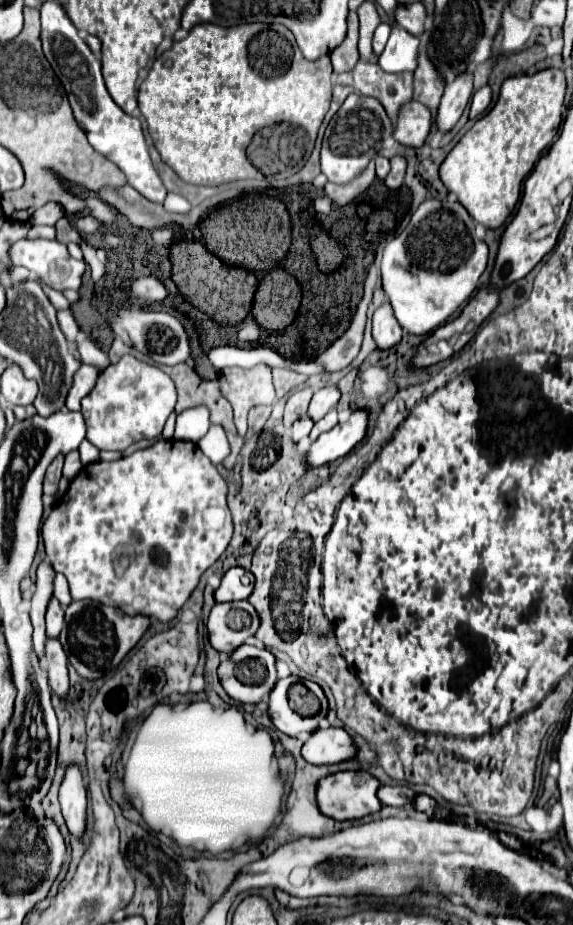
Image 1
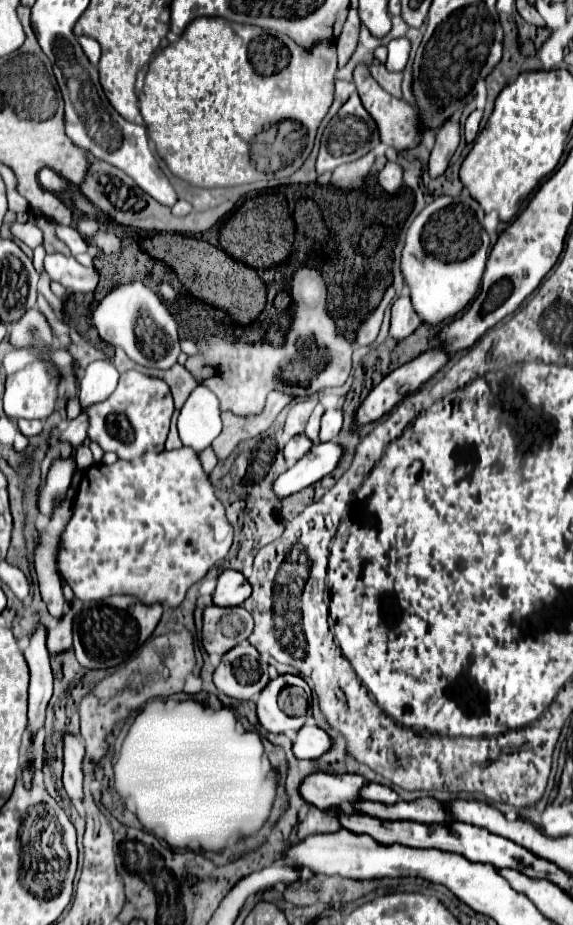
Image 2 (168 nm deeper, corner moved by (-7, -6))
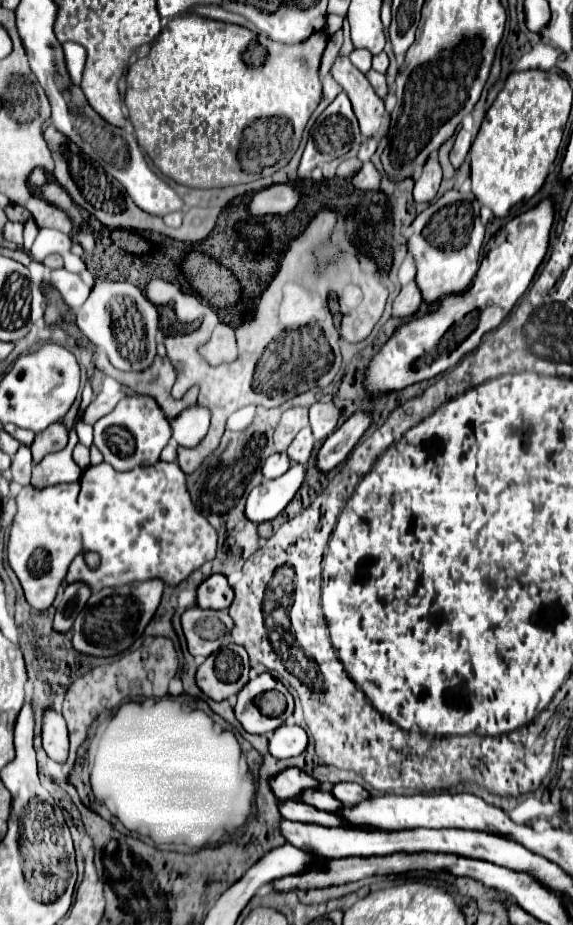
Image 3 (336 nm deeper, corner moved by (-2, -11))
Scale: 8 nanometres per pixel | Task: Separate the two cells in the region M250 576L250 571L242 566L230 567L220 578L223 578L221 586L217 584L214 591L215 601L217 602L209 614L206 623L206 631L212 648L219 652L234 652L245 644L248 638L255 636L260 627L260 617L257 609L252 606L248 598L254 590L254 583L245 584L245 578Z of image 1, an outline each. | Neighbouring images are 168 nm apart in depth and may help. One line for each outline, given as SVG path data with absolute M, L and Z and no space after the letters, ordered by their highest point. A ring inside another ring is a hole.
M242 566L230 567L220 578L223 578L221 586L217 584L214 591L215 601L217 603L226 603L233 601L248 600L254 590L254 583L245 584L245 578L250 576L250 571Z
M248 600L216 603L209 614L206 631L212 648L219 652L234 652L245 644L248 638L255 636L260 627L260 617L257 609Z

